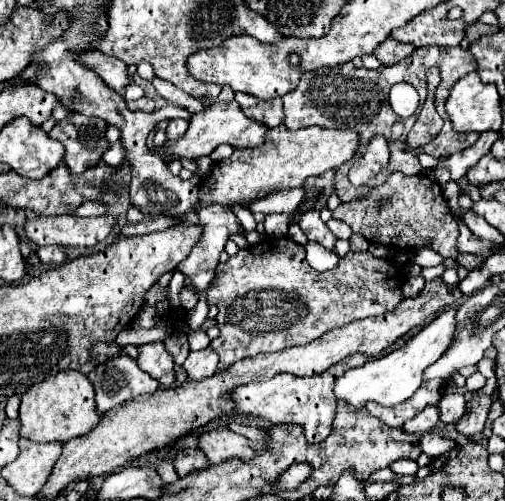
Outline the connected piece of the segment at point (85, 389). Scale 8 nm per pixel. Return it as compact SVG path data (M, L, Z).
M61 371L55 377L33 385L25 395L21 395L21 437L35 443L67 443L69 439L91 431L99 419L101 413L95 405L93 383L81 371Z

